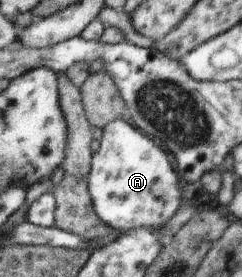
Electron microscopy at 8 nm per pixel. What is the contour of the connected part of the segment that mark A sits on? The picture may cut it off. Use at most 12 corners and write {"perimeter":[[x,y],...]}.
{"perimeter":[[124,119],[103,129],[89,192],[124,232],[182,199],[164,151]]}

